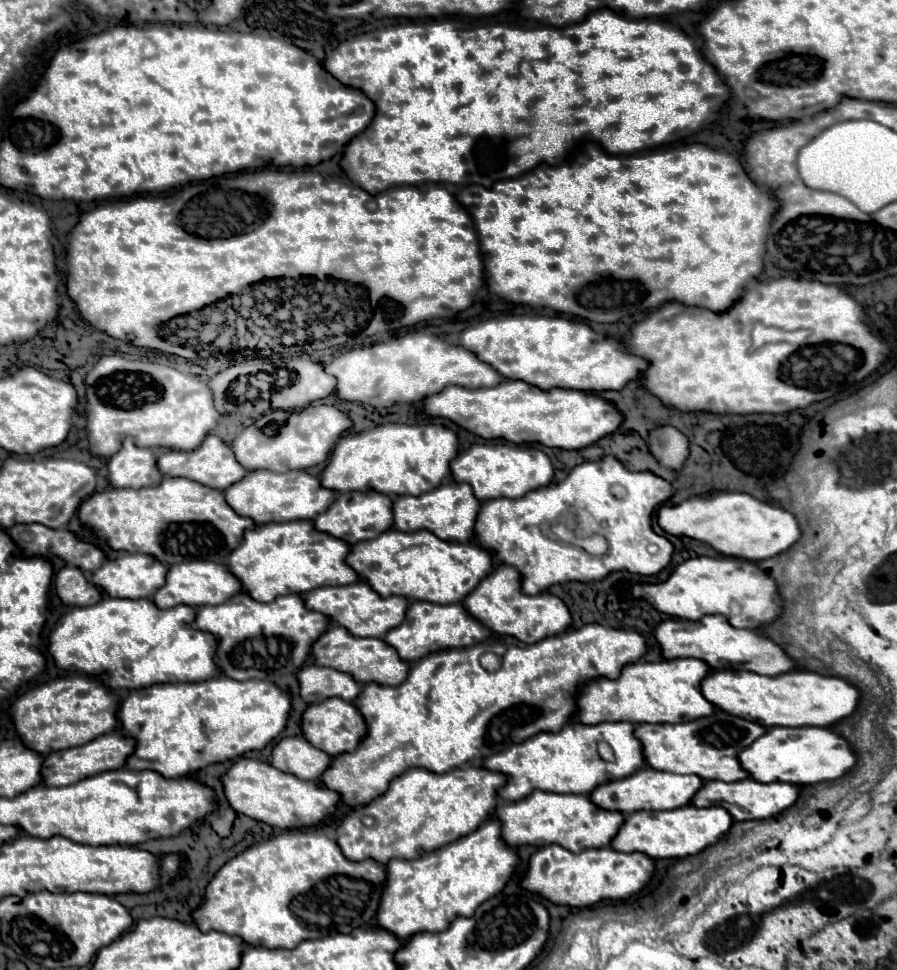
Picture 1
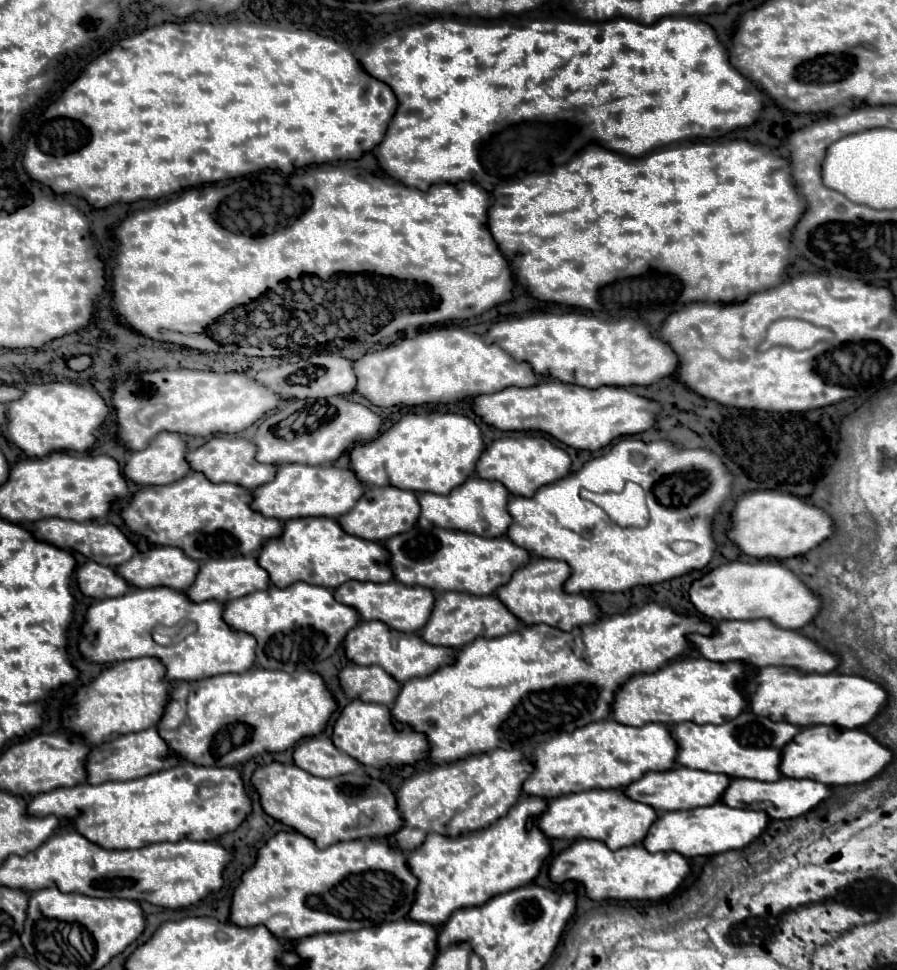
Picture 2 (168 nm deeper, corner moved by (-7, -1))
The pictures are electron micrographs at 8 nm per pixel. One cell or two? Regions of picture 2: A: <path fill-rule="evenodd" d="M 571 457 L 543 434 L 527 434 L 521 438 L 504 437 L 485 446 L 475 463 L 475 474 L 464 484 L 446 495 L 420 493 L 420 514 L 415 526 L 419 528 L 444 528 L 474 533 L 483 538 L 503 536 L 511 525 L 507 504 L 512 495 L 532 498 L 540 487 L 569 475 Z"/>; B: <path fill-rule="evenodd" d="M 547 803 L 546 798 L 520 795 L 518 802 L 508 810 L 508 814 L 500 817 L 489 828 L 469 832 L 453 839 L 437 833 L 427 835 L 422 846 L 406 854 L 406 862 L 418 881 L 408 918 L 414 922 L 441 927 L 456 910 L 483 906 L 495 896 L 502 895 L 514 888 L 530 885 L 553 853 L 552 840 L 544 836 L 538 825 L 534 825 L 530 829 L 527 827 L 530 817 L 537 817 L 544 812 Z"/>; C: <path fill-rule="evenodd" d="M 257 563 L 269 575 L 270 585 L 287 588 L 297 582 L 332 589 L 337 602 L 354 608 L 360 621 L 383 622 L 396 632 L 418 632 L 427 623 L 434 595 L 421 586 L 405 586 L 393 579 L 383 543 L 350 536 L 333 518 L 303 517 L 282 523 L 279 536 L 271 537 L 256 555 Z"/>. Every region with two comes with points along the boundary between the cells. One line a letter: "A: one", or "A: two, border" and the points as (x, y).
A: two, border (474, 474), (484, 479), (498, 481), (511, 495)
B: one
C: two, border (393, 580), (373, 582), (350, 579), (332, 589)

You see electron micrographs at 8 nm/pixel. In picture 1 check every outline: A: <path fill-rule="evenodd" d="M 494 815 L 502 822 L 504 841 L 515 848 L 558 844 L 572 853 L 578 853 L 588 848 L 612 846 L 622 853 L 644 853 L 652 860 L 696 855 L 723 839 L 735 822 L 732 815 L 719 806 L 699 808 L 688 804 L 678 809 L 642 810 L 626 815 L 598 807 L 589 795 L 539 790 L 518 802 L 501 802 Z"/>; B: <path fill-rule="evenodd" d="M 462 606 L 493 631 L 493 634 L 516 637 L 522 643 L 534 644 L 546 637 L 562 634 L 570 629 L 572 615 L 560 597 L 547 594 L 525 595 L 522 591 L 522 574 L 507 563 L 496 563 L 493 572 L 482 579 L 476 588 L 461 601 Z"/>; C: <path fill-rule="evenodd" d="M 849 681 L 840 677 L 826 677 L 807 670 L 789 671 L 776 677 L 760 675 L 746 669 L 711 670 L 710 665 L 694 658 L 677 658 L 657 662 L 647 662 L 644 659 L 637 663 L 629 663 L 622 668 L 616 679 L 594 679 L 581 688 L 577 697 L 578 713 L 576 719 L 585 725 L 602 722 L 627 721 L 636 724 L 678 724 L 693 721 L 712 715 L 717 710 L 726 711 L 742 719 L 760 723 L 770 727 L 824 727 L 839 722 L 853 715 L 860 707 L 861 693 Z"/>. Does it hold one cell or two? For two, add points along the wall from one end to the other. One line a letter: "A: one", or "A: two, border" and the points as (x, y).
A: two, border (626, 815), (611, 839), (611, 845)
B: one
C: two, border (711, 670), (701, 681), (700, 692), (717, 709)

